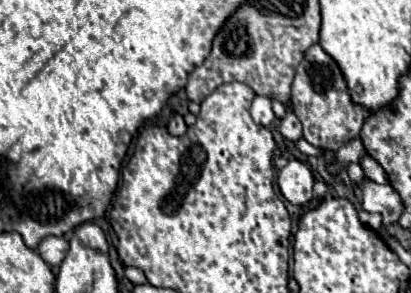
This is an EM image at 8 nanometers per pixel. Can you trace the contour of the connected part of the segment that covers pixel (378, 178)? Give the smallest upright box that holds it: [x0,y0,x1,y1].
[359,154,388,184]

